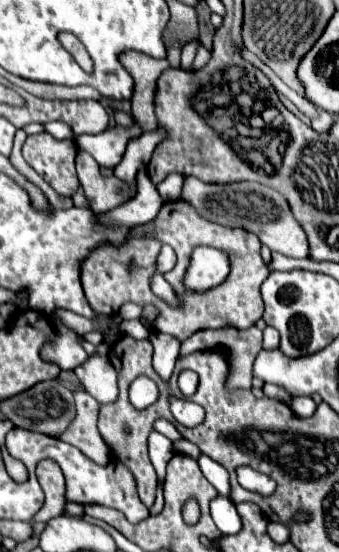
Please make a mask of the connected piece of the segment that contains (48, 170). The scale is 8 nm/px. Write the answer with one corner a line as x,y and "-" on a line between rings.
47,132
27,137
23,144
23,156
31,168
51,184
59,194
73,196
79,188
75,174
75,140
51,140

